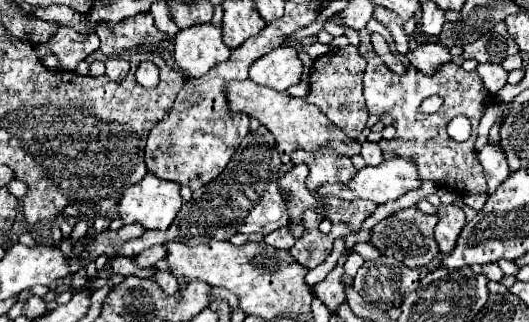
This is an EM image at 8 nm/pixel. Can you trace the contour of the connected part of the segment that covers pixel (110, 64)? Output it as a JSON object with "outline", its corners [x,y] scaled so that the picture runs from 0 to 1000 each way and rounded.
{"outline":[[[206,180],[198,186],[198,230],[210,248],[233,248],[244,224],[244,193],[233,180]]]}

